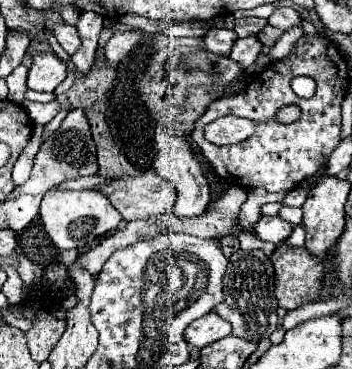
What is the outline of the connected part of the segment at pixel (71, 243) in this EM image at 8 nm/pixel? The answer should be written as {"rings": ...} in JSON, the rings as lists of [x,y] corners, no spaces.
{"rings":[[[49,189],[41,201],[39,217],[43,221],[43,229],[59,251],[67,249],[85,249],[89,243],[99,239],[101,235],[113,231],[123,221],[121,213],[103,197],[99,191],[59,191]]]}

